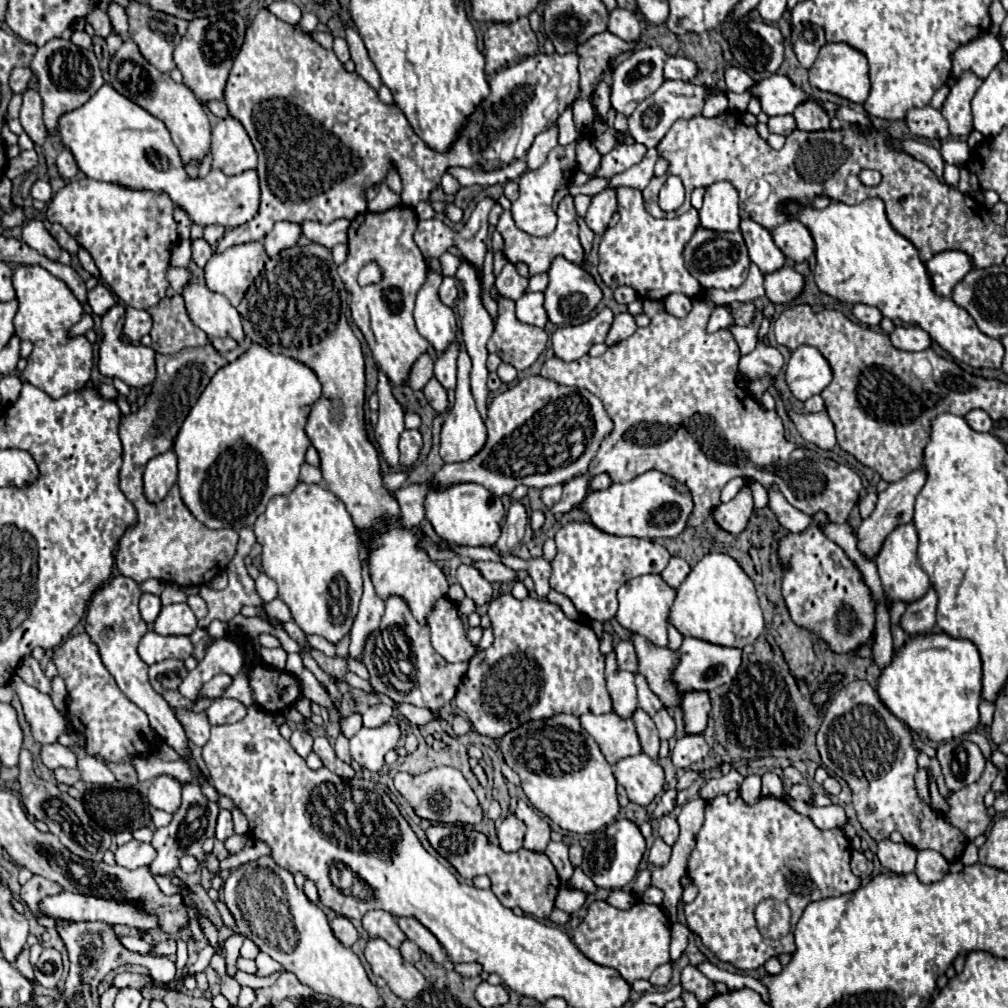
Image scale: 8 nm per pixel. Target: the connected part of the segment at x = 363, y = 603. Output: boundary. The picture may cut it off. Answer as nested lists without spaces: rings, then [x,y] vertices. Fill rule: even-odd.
[[[364,566],[364,594],[362,594],[362,600],[360,600],[360,610],[358,610],[358,616],[354,620],[354,626],[352,626],[352,644],[350,644],[350,656],[354,660],[360,660],[360,654],[362,654],[362,648],[364,648],[364,642],[368,638],[368,634],[380,624],[380,618],[384,614],[384,600],[380,600],[374,592],[374,586],[370,582],[370,574]]]

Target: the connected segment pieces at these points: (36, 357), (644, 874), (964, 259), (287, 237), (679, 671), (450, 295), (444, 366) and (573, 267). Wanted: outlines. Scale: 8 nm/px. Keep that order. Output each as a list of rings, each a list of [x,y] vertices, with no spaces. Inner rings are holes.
[[[18,266],[14,270],[12,284],[18,298],[18,312],[14,316],[16,334],[22,340],[30,340],[34,344],[34,350],[28,356],[24,378],[52,398],[60,398],[68,392],[80,390],[88,382],[94,364],[92,350],[84,336],[74,340],[66,338],[70,326],[74,326],[82,318],[80,302],[62,280],[54,278],[42,266]]]
[[[648,869],[640,871],[636,877],[635,883],[633,885],[633,892],[637,896],[642,896],[642,894],[651,886],[651,873]]]
[[[944,250],[926,262],[934,290],[950,298],[952,288],[972,270],[972,258],[960,250]]]
[[[280,222],[280,224],[274,224],[272,232],[264,238],[264,248],[266,248],[268,256],[276,256],[280,250],[296,246],[300,236],[302,236],[300,224]]]
[[[684,638],[682,646],[678,648],[678,654],[680,654],[680,664],[674,668],[672,678],[678,684],[680,692],[692,692],[692,690],[710,692],[730,682],[742,662],[740,648],[716,648],[716,644],[704,644],[704,640],[692,640],[692,638]]]
[[[444,278],[440,286],[440,300],[446,306],[454,306],[454,302],[460,298],[460,284],[456,284],[456,278]]]
[[[456,340],[446,348],[446,352],[442,352],[436,358],[434,376],[448,390],[452,390],[456,386],[456,358],[458,358],[458,342]]]
[[[556,256],[552,260],[548,276],[550,276],[550,282],[548,282],[548,288],[544,290],[544,310],[548,314],[548,320],[556,326],[584,322],[590,310],[596,308],[600,300],[600,288],[596,286],[594,278],[586,274],[578,264],[564,260],[564,256]]]

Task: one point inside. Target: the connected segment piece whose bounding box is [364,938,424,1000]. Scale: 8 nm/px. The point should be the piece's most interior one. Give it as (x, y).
(405, 981)

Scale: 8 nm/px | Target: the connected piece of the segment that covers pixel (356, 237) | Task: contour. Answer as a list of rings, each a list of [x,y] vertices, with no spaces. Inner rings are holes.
[[[396,206],[380,214],[364,212],[356,216],[348,230],[348,258],[338,266],[338,274],[352,296],[352,320],[364,334],[376,364],[384,370],[394,386],[404,386],[408,382],[412,364],[430,348],[428,340],[418,334],[412,318],[416,294],[426,278],[426,260],[412,240],[416,222],[416,212],[408,206]],[[370,261],[380,264],[384,278],[380,284],[362,288],[358,286],[356,278],[360,268]]]

